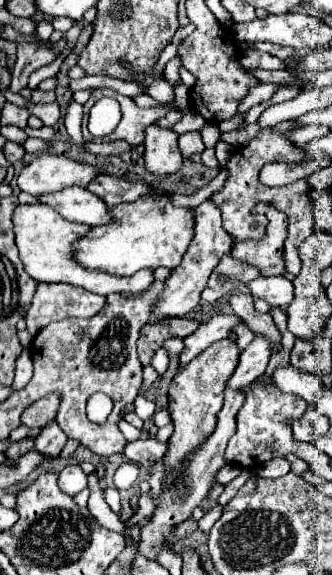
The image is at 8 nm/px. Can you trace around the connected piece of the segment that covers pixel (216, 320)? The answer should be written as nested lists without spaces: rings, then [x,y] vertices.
[[[216,314],[208,322],[200,324],[198,330],[184,338],[184,352],[180,354],[180,366],[188,364],[192,358],[196,358],[204,348],[208,348],[212,342],[230,338],[234,334],[234,328],[242,324],[244,320],[236,314]]]

